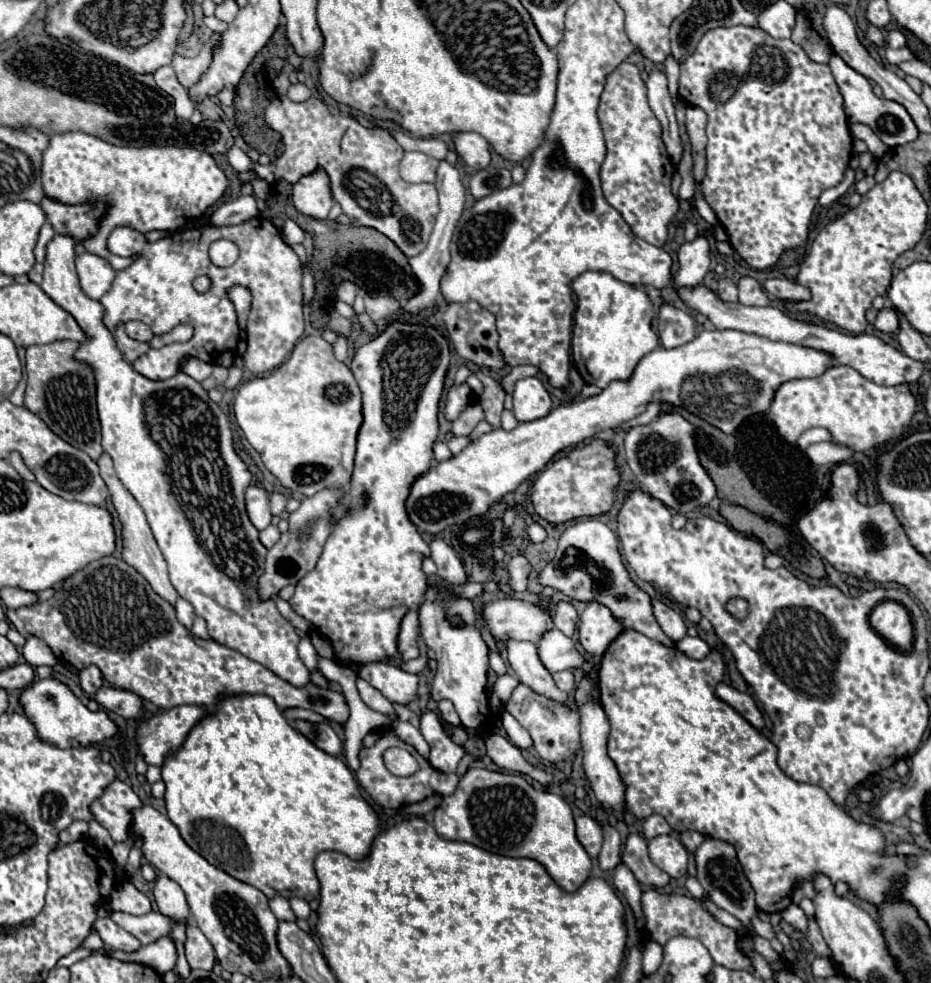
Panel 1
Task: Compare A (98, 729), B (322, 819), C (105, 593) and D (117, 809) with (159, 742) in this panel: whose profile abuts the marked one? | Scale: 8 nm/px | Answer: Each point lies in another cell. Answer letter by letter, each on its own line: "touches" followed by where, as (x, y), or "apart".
A: apart
B: touches (185, 739)
C: touches (184, 704)
D: apart

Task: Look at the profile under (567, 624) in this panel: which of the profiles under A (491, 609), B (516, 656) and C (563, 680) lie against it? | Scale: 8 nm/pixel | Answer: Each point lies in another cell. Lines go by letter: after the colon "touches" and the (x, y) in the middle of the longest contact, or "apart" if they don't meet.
A: touches (553, 620)
B: apart
C: apart

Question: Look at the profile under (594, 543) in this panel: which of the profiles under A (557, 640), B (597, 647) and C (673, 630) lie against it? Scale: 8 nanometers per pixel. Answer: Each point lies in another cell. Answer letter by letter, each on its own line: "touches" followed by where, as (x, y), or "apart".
A: apart
B: touches (609, 612)
C: touches (660, 625)

